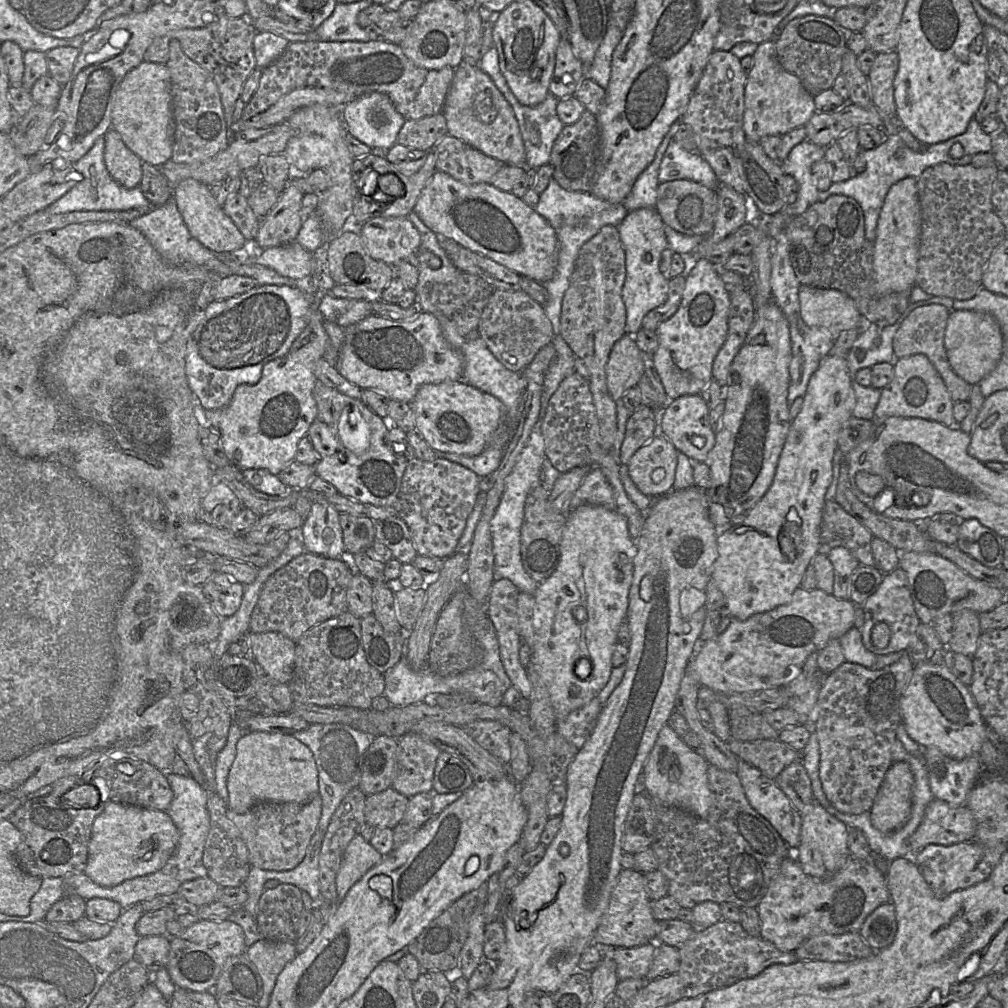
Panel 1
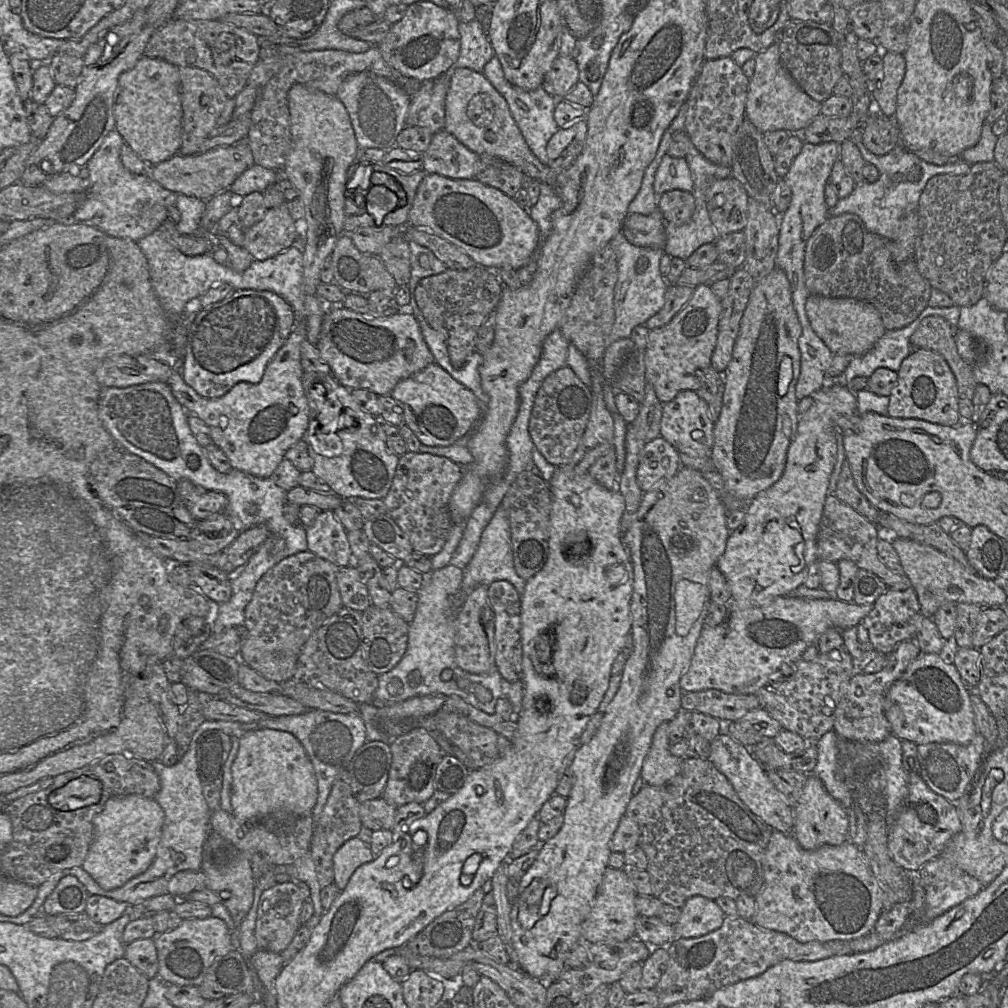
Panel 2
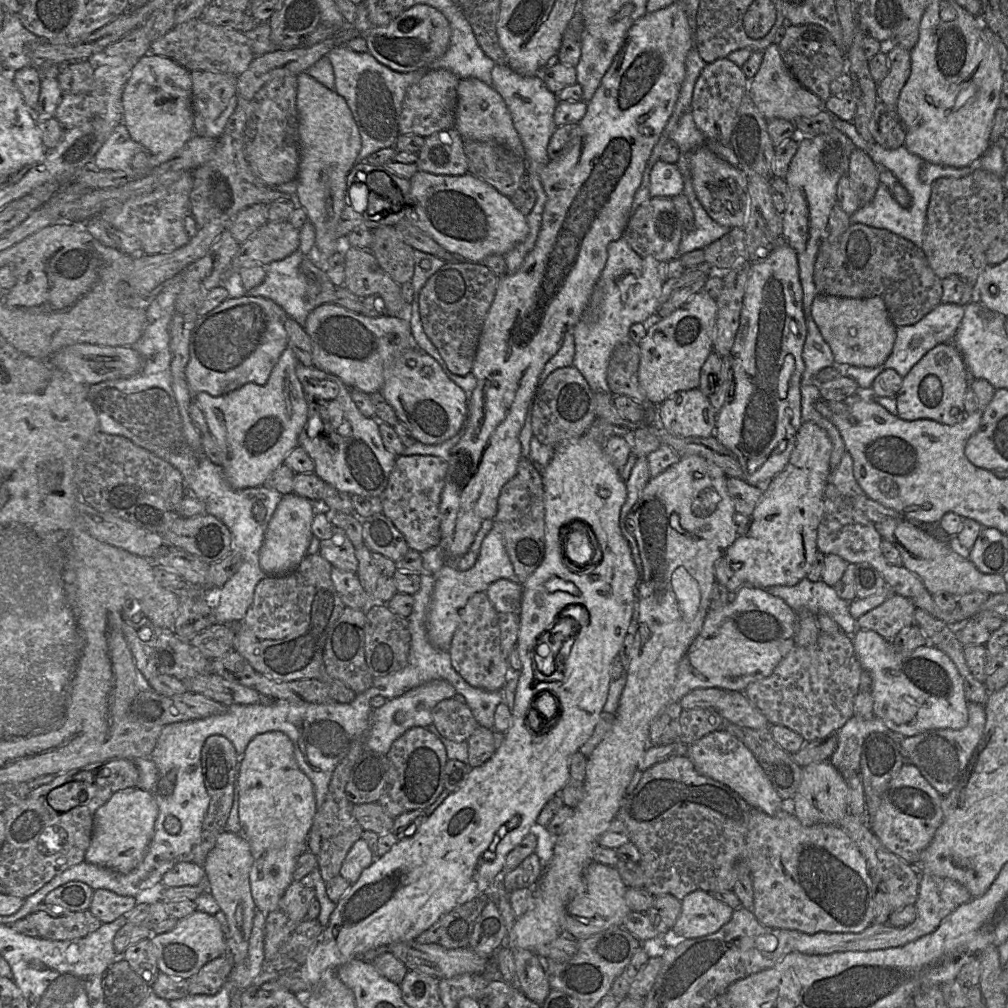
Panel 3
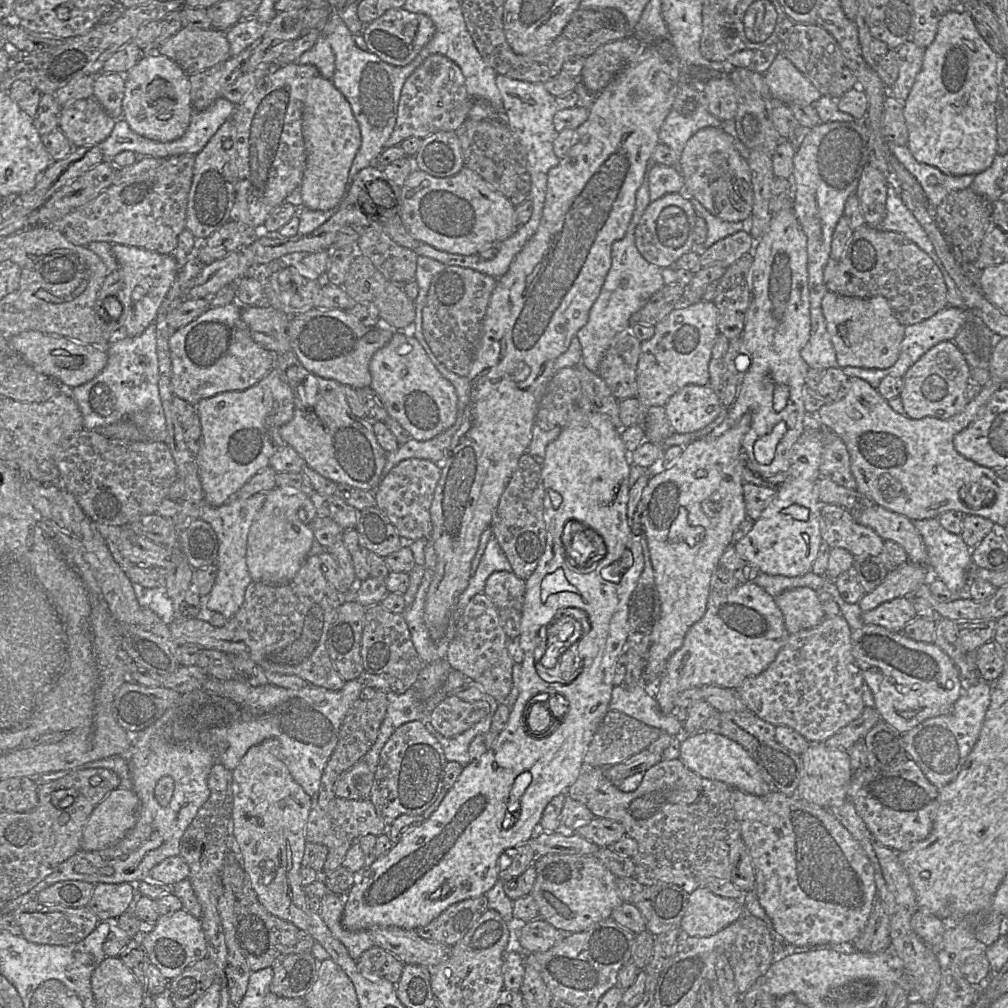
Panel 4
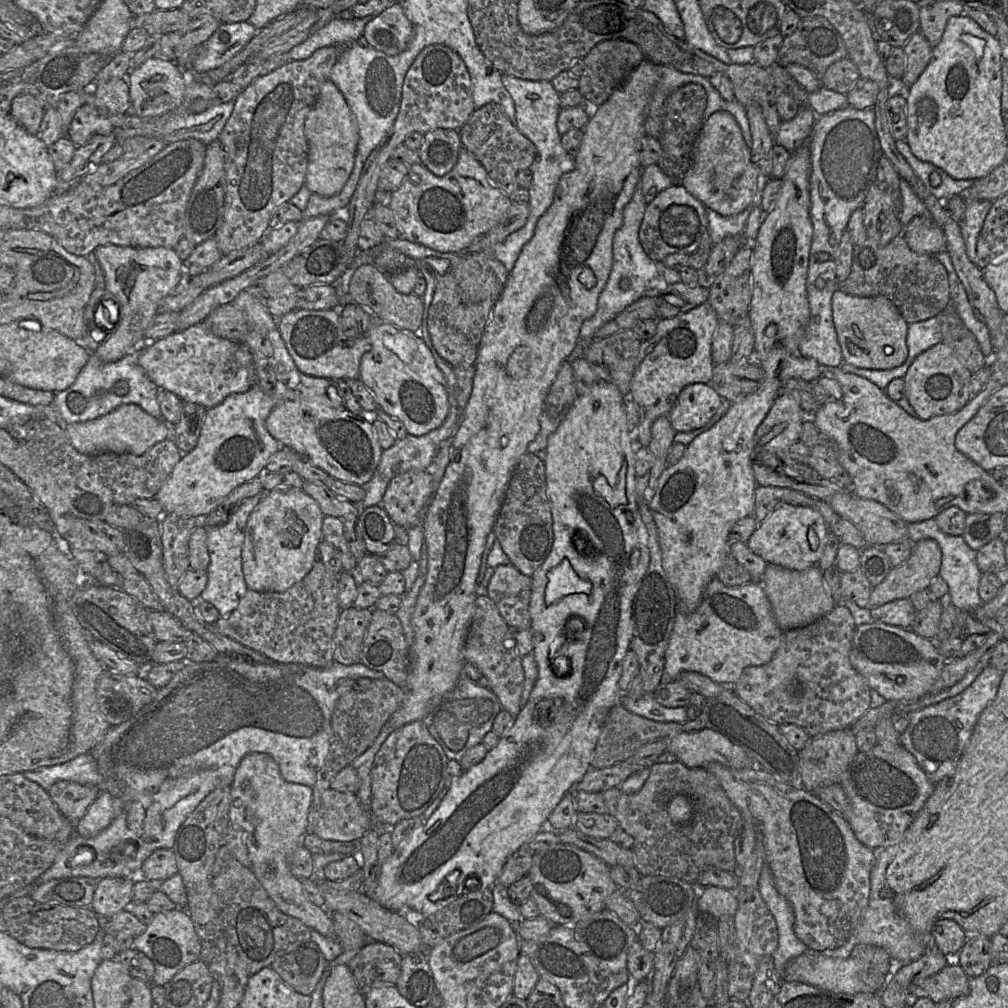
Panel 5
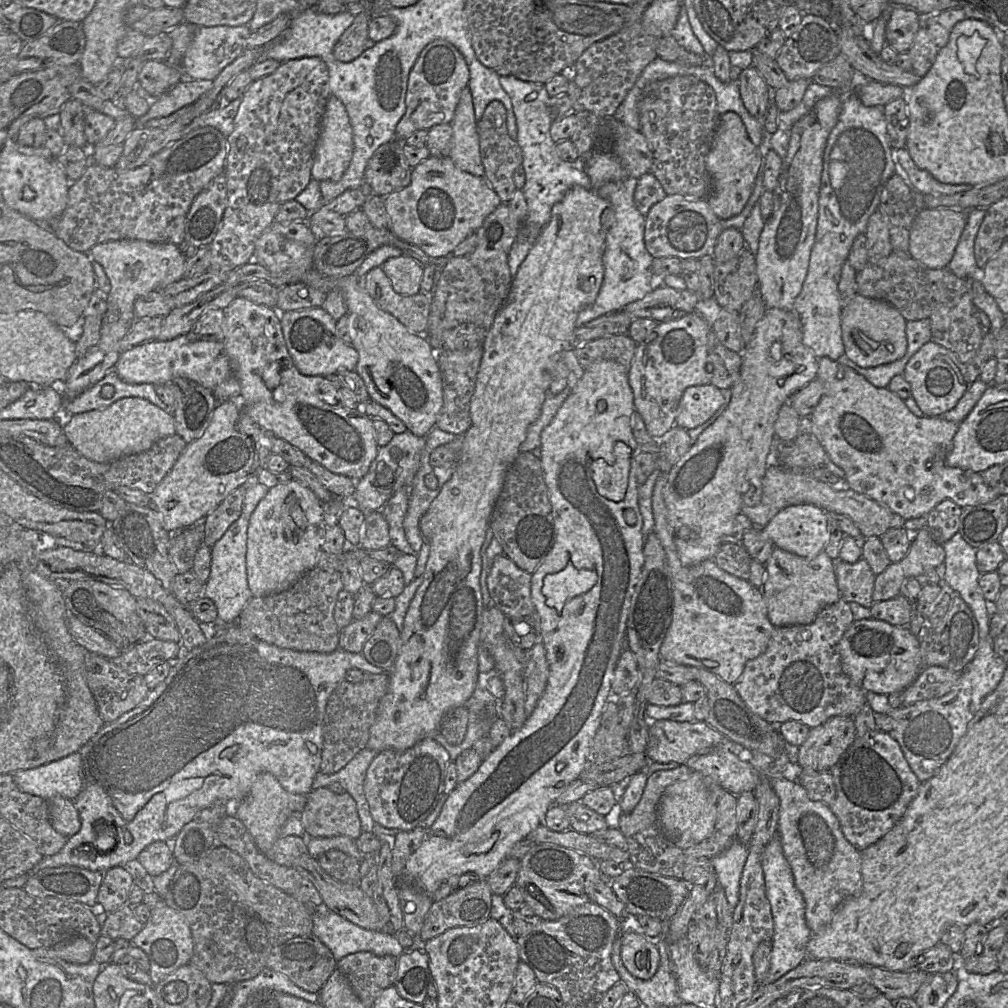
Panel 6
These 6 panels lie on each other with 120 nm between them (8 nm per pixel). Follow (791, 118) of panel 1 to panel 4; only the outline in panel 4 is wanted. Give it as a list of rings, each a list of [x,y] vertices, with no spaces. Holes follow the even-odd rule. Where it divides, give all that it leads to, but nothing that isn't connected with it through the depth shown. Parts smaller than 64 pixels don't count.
[[[780,53],[763,74],[763,78],[772,98],[781,103],[812,104],[822,96],[814,85]]]

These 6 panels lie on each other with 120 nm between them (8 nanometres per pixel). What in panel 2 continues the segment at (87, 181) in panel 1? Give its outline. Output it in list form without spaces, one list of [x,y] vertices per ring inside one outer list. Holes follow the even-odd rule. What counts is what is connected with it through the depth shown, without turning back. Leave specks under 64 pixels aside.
[[[115,129],[104,138],[100,147],[85,165],[89,172],[90,186],[85,191],[83,202],[71,217],[84,225],[98,228],[108,236],[137,242],[155,231],[167,219],[167,207],[176,206],[178,194],[163,188],[148,174],[138,175],[127,170],[120,158],[120,150],[124,144],[124,139]]]

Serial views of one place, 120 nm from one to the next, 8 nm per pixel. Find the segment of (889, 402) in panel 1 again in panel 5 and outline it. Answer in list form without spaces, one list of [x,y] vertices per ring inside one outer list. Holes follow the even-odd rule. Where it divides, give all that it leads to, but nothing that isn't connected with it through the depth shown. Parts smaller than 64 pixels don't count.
[[[940,342],[919,354],[905,376],[905,395],[917,417],[928,420],[934,416],[953,414],[963,408],[971,399],[972,373],[963,364],[953,348]]]

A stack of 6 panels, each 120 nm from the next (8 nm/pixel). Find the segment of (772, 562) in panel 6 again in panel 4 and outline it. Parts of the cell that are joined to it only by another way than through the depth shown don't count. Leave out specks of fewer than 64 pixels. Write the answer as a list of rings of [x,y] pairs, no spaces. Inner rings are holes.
[[[809,587],[784,591],[775,601],[783,614],[789,634],[813,628],[825,617],[818,593]]]

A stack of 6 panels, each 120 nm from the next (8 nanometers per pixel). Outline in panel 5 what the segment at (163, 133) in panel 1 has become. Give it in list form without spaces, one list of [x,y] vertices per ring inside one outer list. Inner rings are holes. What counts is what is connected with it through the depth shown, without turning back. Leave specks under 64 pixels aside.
[[[161,57],[146,60],[132,68],[126,77],[131,102],[130,113],[141,118],[159,117],[178,108],[184,96],[188,76],[176,63]]]

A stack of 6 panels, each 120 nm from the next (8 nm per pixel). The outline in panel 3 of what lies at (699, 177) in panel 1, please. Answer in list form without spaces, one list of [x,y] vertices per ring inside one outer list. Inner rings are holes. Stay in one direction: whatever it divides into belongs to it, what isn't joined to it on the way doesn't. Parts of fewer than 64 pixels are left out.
[[[661,159],[656,162],[650,173],[651,198],[673,198],[684,190],[682,175],[676,163],[666,163]]]

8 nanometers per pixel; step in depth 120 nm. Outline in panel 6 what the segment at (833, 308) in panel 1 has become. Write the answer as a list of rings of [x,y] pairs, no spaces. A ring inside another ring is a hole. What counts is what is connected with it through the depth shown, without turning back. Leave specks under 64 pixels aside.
[[[856,294],[841,311],[841,330],[847,357],[863,368],[901,359],[907,350],[906,320],[886,301]]]

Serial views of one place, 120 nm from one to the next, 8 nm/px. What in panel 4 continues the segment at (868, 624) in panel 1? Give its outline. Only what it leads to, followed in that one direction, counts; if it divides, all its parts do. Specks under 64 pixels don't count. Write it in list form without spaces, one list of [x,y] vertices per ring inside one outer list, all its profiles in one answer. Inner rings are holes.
[[[898,597],[863,612],[864,624],[875,624],[891,632],[902,632],[906,624],[917,617],[911,597]]]

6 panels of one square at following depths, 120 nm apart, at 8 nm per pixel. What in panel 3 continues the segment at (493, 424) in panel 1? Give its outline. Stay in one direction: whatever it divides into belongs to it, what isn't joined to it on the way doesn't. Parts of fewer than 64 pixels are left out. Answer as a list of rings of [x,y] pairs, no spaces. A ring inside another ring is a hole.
[[[420,348],[402,352],[384,370],[384,384],[380,390],[385,400],[395,410],[398,420],[406,425],[417,441],[439,444],[456,435],[468,418],[468,400],[464,390],[452,381],[440,364]]]

